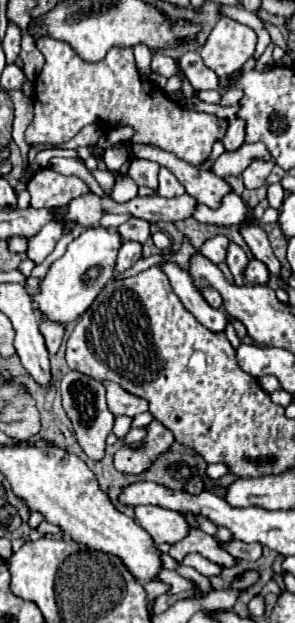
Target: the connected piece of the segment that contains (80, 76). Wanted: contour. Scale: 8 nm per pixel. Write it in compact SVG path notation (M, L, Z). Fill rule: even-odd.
M40 37L40 41L36 41L36 47L44 55L46 63L34 83L34 119L26 129L26 141L30 145L40 145L40 143L60 145L60 143L70 141L76 133L80 133L80 129L84 125L94 123L94 125L100 125L100 129L102 129L102 123L104 123L106 129L132 127L134 135L130 137L130 143L154 145L158 149L174 153L178 159L182 159L190 165L200 165L202 161L208 159L212 145L216 141L222 141L222 137L228 129L228 119L220 119L212 113L198 113L198 111L184 109L180 103L172 101L170 97L166 99L162 89L156 85L152 85L148 89L148 85L138 75L138 71L132 69L134 67L132 65L132 49L128 49L128 47L110 49L106 53L104 61L98 61L98 63L82 61L66 41L56 41L52 37Z

